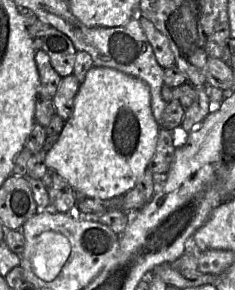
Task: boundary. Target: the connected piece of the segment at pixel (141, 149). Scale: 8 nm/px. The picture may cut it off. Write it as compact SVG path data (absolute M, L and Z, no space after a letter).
M93 66L80 83L72 116L57 143L47 151L45 164L87 198L120 201L147 169L159 129L151 111L150 91L143 81L112 68Z

